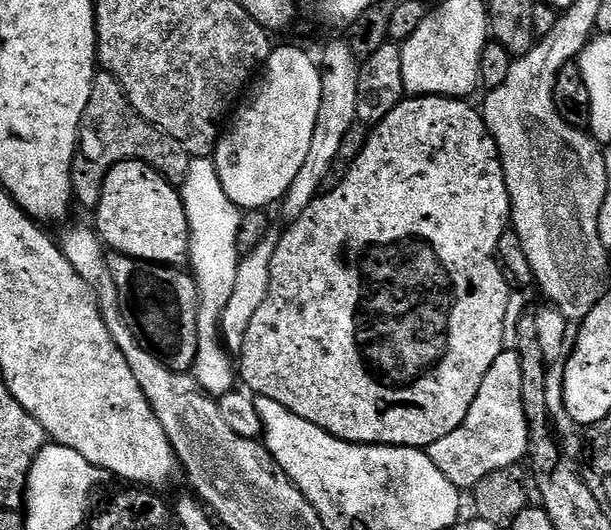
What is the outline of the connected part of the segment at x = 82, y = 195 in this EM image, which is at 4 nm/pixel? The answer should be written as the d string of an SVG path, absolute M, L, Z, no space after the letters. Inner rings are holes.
M97 71L90 90L90 102L86 102L86 110L82 114L76 153L72 158L72 195L77 205L80 203L88 210L95 210L106 174L118 162L140 160L155 172L161 172L171 184L180 186L186 178L186 170L190 170L192 159L178 138L170 138L170 134L134 110L122 86L109 72Z

